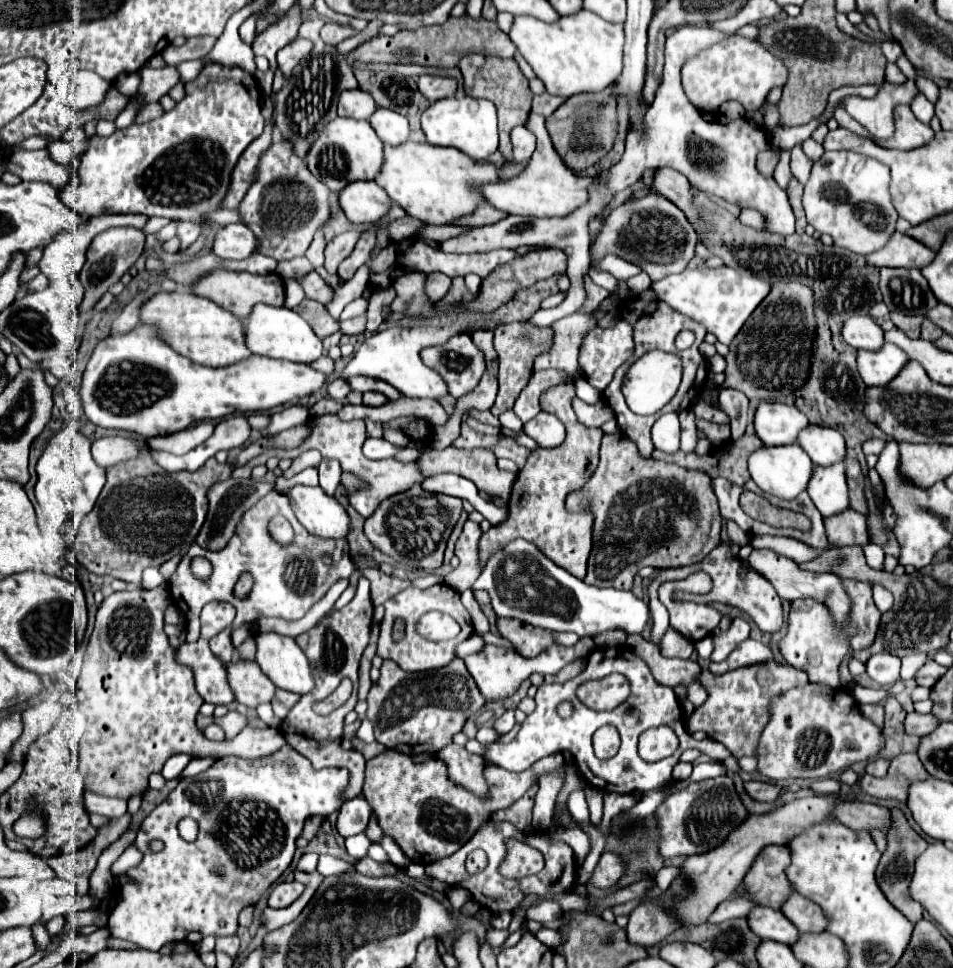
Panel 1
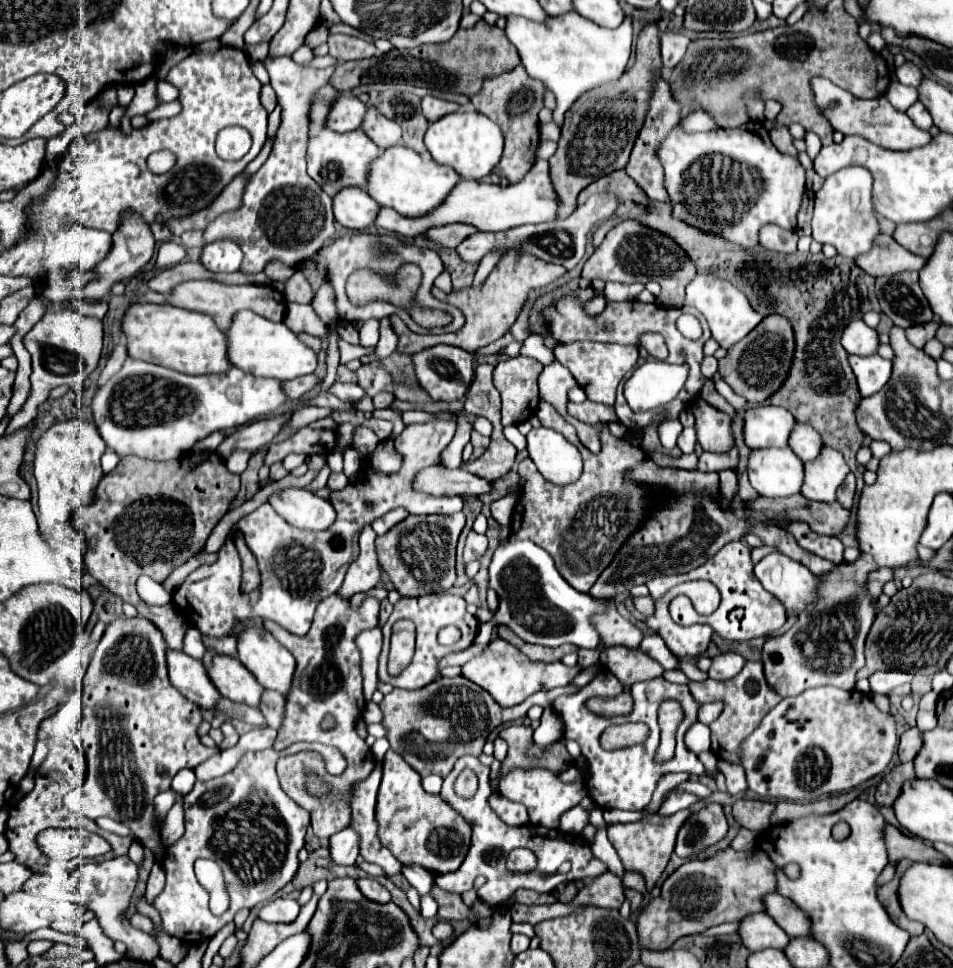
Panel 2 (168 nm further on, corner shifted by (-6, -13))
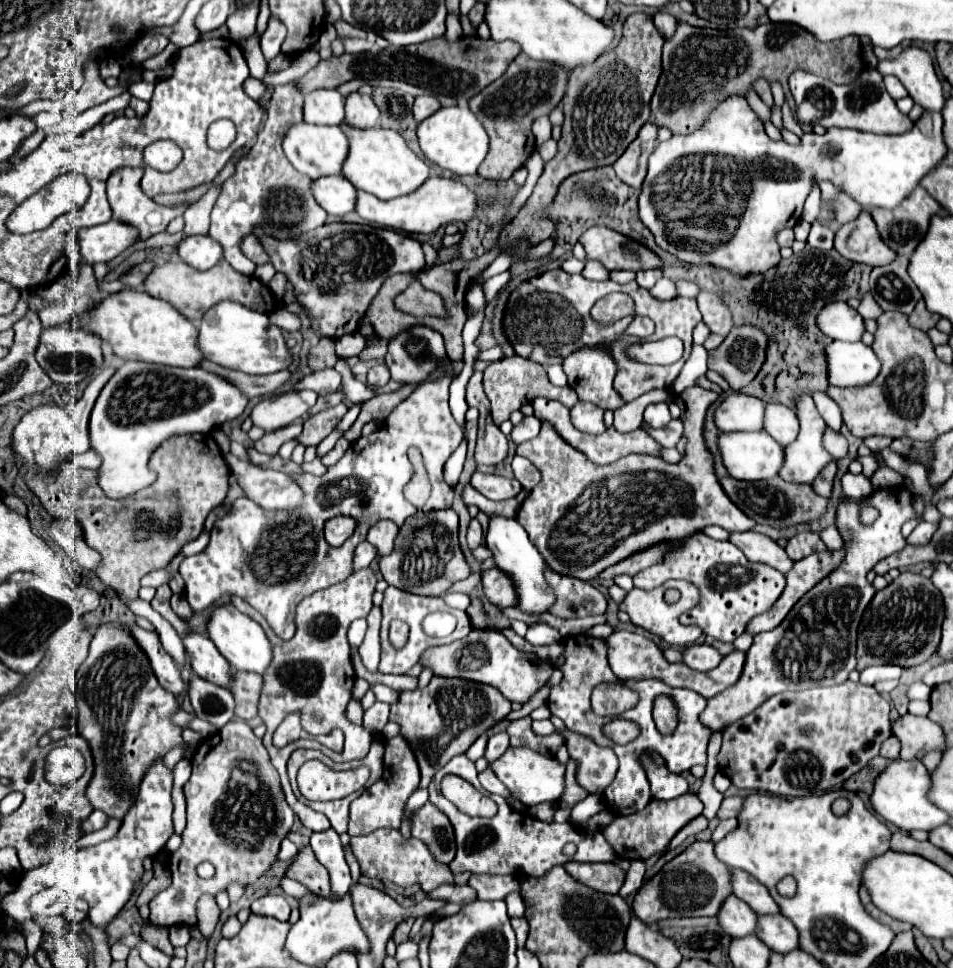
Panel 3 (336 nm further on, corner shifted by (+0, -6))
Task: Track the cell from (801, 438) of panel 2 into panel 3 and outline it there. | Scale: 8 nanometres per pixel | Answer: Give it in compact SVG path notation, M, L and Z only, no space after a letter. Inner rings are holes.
M769 404L765 410L765 432L771 434L781 446L791 444L799 432L797 414L783 404Z

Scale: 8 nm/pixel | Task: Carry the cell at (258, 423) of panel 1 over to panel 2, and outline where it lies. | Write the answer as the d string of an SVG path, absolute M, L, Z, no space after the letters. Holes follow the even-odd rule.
M305 407L293 415L293 419L287 423L287 427L305 427L317 419L325 419L333 415L333 409L319 409L319 407Z

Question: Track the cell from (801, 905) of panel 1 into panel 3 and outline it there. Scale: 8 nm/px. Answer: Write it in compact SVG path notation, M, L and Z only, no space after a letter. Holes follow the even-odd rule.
M731 868L731 870L733 870L733 894L737 898L747 902L759 916L781 914L777 902L773 900L773 896L769 896L769 890L761 882L757 882L753 876L749 876L739 868Z

